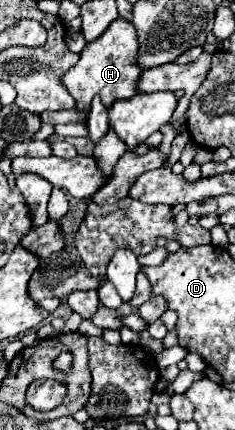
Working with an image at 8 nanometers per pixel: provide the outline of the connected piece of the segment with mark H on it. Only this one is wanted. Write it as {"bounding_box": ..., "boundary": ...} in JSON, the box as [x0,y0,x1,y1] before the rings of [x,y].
{"bounding_box":[62,18,142,110],"boundary":[[[118,18],[114,20],[108,30],[96,38],[96,42],[88,42],[86,48],[80,54],[80,60],[76,66],[72,66],[62,82],[68,88],[68,92],[76,98],[76,108],[86,110],[96,94],[102,96],[102,102],[110,108],[114,100],[118,98],[132,98],[138,90],[136,84],[142,76],[142,68],[138,66],[138,36],[136,28],[130,20]]]}

